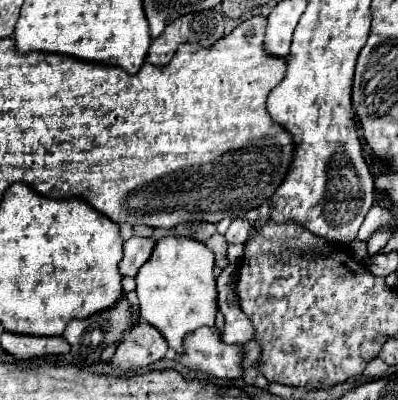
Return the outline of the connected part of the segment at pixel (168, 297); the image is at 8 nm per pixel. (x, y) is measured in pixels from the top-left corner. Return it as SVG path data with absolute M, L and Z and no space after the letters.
M162 237L156 241L154 251L150 259L138 269L136 275L136 293L140 299L140 315L146 323L154 325L162 335L166 337L168 345L180 353L182 351L182 339L186 333L198 329L198 327L212 327L214 315L216 315L216 279L214 279L214 253L200 241L188 239L188 237Z

